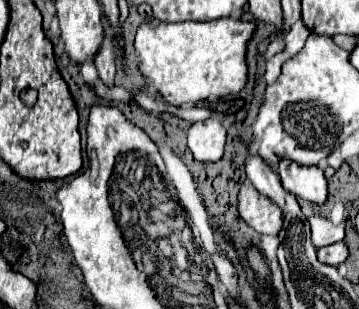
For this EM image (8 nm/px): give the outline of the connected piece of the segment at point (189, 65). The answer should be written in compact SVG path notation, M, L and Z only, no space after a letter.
M218 18L210 22L162 22L146 20L136 34L140 70L148 84L172 106L194 106L200 100L238 94L248 82L246 50L258 24L242 18Z

